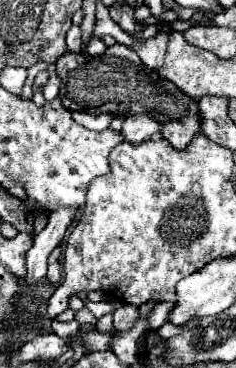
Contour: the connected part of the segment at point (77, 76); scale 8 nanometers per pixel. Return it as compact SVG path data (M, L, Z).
M122 44L110 46L102 56L82 56L74 52L66 52L56 62L56 72L62 78L60 98L64 106L70 110L86 110L86 112L112 112L112 114L142 114L150 112L158 118L164 128L162 136L178 150L184 150L196 134L202 132L202 118L198 118L198 102L176 90L170 82L158 78L154 70L150 70L138 54Z

